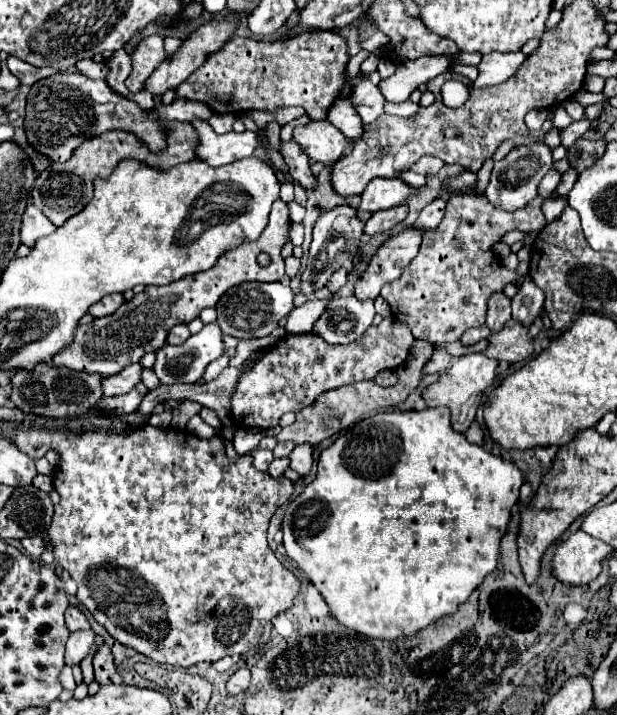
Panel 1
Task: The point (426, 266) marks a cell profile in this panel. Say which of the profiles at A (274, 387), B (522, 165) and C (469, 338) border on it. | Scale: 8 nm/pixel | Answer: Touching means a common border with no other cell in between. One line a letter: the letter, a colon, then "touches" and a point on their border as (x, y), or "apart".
A: touches (406, 325)
B: touches (505, 209)
C: touches (467, 330)

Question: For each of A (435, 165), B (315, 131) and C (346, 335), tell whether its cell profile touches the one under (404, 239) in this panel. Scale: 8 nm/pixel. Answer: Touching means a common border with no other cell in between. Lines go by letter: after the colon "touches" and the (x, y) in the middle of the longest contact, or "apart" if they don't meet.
A: apart
B: apart
C: touches (363, 299)

